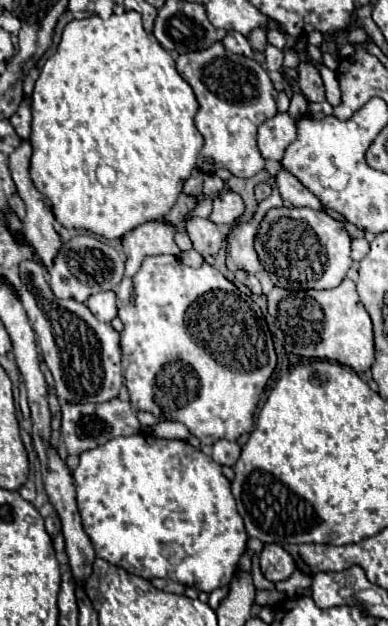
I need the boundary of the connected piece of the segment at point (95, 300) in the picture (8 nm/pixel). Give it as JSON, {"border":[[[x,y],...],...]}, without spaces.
{"border":[[[105,292],[105,294],[93,294],[93,298],[87,300],[87,308],[93,312],[93,316],[101,322],[111,322],[117,316],[117,304],[115,304],[115,294]]]}

